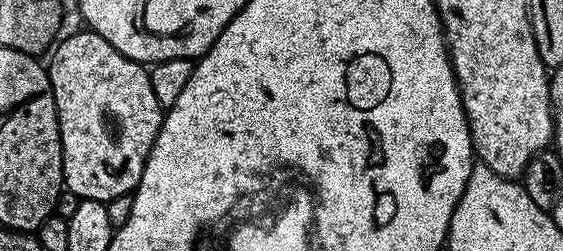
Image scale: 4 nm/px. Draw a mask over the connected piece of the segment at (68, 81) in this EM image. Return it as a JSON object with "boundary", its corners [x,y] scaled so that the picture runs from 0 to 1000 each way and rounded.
{"boundary":[[[144,120],[121,143],[110,175],[105,167],[85,247],[96,414],[103,438],[103,526],[110,550],[110,709],[115,757],[135,769],[140,797],[169,793],[172,809],[190,813],[243,749],[259,629],[288,506],[291,430],[277,402],[277,371],[270,371],[266,291],[254,255],[220,227],[171,127]]]}

